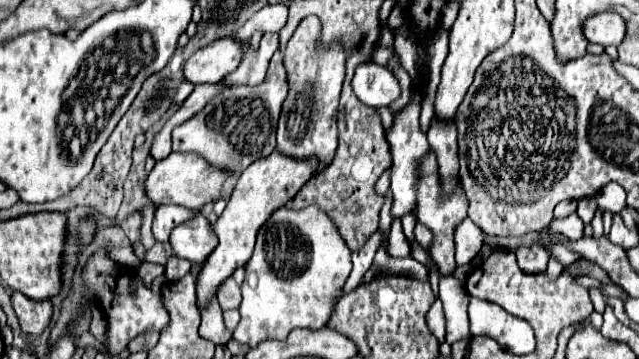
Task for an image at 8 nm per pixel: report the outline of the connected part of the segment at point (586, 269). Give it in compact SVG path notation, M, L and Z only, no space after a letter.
M581 258L580 260L574 262L573 264L568 265L568 267L566 267L566 271L568 271L568 269L573 274L589 275L605 284L614 285L614 281L611 281L608 274L599 265L585 258Z

